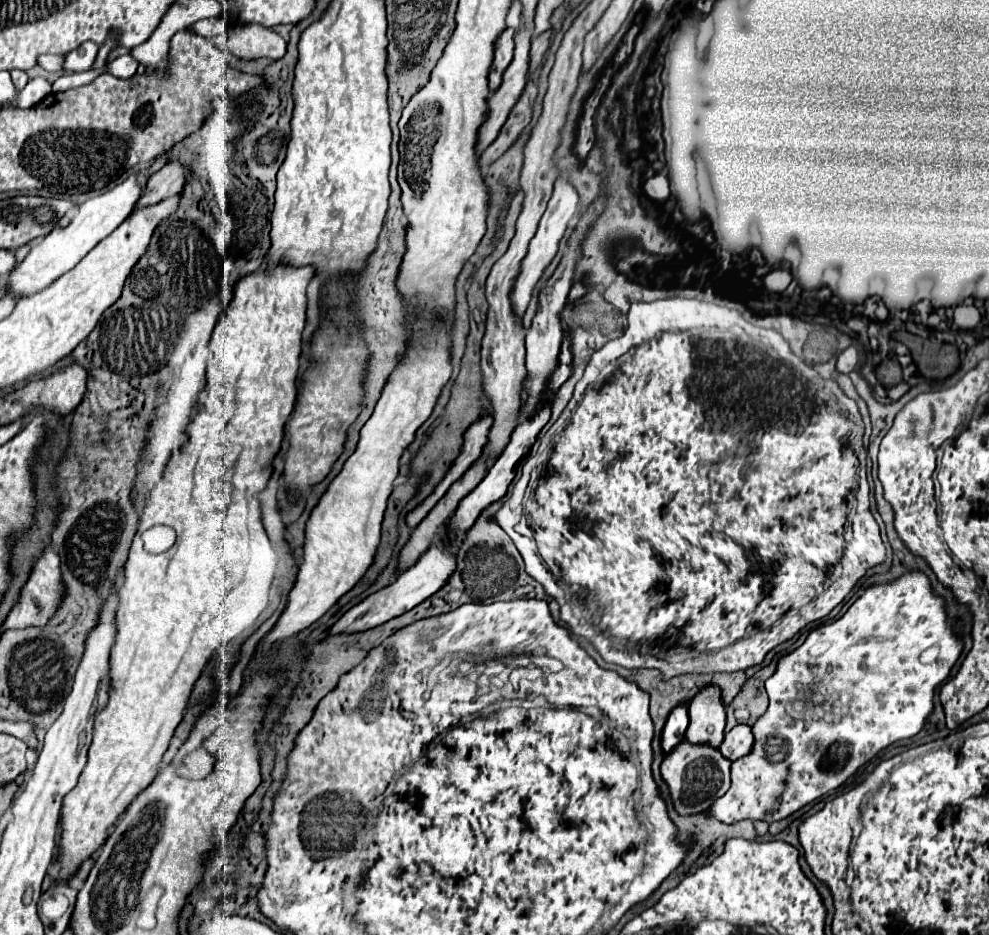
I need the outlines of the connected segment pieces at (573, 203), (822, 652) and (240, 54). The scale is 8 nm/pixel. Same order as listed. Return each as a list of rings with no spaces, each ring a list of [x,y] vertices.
[[[562,175],[562,177],[558,177],[556,183],[554,183],[552,199],[550,199],[550,203],[548,203],[546,213],[544,213],[542,219],[540,219],[540,225],[538,225],[538,231],[536,231],[534,239],[530,241],[530,251],[528,251],[526,259],[522,261],[522,275],[518,277],[518,283],[514,285],[514,295],[512,295],[512,299],[514,299],[516,315],[520,315],[520,317],[524,315],[526,305],[528,305],[528,301],[530,301],[530,295],[532,295],[532,289],[534,289],[536,281],[542,277],[544,269],[550,265],[552,257],[556,255],[558,243],[560,243],[560,239],[562,239],[562,235],[564,235],[564,231],[566,231],[566,227],[568,227],[568,221],[574,217],[576,209],[578,209],[578,193],[576,193],[574,185],[570,183],[570,179]]]
[[[904,573],[890,585],[874,585],[866,589],[866,593],[856,599],[838,621],[814,629],[796,651],[780,659],[776,673],[766,681],[770,707],[766,715],[762,715],[762,719],[758,719],[758,723],[752,727],[756,737],[754,749],[750,755],[732,763],[732,785],[724,797],[720,797],[708,809],[708,815],[726,825],[742,819],[760,819],[772,823],[818,799],[818,795],[808,795],[808,799],[780,799],[786,787],[790,765],[802,757],[806,765],[814,765],[816,757],[820,757],[820,765],[830,763],[822,769],[824,777],[820,781],[820,795],[836,789],[878,751],[894,741],[914,737],[922,729],[926,717],[932,713],[934,689],[948,677],[950,669],[960,657],[960,651],[962,643],[952,631],[952,621],[944,613],[944,603],[932,593],[930,581],[924,577],[924,573]]]
[[[242,25],[230,27],[226,35],[228,39],[222,45],[222,51],[238,59],[246,59],[246,61],[256,61],[262,57],[280,59],[286,53],[286,41],[276,31],[264,25],[248,25],[244,39],[242,39]]]

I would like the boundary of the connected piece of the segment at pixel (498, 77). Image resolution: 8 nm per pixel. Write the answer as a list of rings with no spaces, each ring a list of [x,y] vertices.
[[[506,29],[502,33],[502,39],[498,39],[498,47],[494,53],[494,63],[490,67],[490,91],[494,93],[500,83],[502,83],[502,73],[506,71],[506,67],[512,63],[512,55],[514,55],[514,29]]]

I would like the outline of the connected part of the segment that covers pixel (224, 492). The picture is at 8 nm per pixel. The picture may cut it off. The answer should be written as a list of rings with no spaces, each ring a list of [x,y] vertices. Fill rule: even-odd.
[[[260,267],[256,273],[240,279],[232,303],[218,321],[210,341],[210,367],[206,369],[208,381],[214,381],[214,385],[208,385],[198,397],[198,411],[186,427],[188,441],[172,453],[162,479],[150,491],[138,535],[134,537],[126,561],[120,607],[116,613],[116,639],[108,659],[108,703],[96,713],[94,737],[78,785],[62,801],[60,835],[56,843],[56,863],[60,869],[54,877],[56,881],[68,881],[78,873],[80,865],[104,845],[108,829],[116,823],[120,813],[154,781],[158,763],[170,745],[174,729],[184,717],[192,687],[212,653],[232,639],[248,639],[268,619],[266,611],[272,615],[280,605],[280,591],[272,587],[278,559],[262,525],[258,495],[272,475],[272,461],[284,439],[284,423],[294,409],[298,357],[302,353],[300,343],[308,303],[306,287],[312,277],[314,267]],[[154,525],[170,525],[176,531],[176,543],[158,555],[148,553],[140,539],[140,535]]]

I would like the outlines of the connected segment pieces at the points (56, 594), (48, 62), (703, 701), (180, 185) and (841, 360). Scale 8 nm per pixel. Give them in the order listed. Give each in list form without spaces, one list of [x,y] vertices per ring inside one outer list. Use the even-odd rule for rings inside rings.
[[[46,549],[42,557],[36,561],[36,567],[20,593],[20,603],[10,611],[4,629],[22,629],[22,627],[44,627],[52,615],[58,611],[62,599],[66,597],[66,587],[62,583],[60,559],[52,549]]]
[[[44,54],[38,57],[38,65],[50,72],[62,70],[63,63],[64,59],[61,55]]]
[[[702,691],[694,697],[694,703],[688,707],[690,725],[686,731],[686,741],[692,745],[710,745],[718,749],[724,741],[726,709],[718,703],[718,691]]]
[[[174,161],[174,163],[166,163],[158,173],[154,173],[146,185],[146,191],[142,193],[142,199],[138,201],[136,207],[144,207],[144,205],[154,205],[162,199],[166,199],[168,195],[176,195],[184,189],[186,183],[186,175],[184,175],[184,167]]]
[[[850,345],[848,349],[844,349],[840,355],[838,355],[838,363],[836,363],[836,369],[840,373],[850,373],[858,367],[858,349],[854,345]]]

